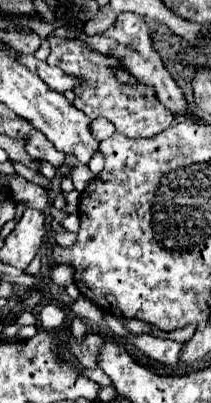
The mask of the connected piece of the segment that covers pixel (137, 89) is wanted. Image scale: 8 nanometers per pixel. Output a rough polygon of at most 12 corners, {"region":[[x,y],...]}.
{"region":[[47,36],[47,62],[83,80],[75,108],[129,138],[151,138],[173,112],[151,86],[115,78],[115,56]]}

